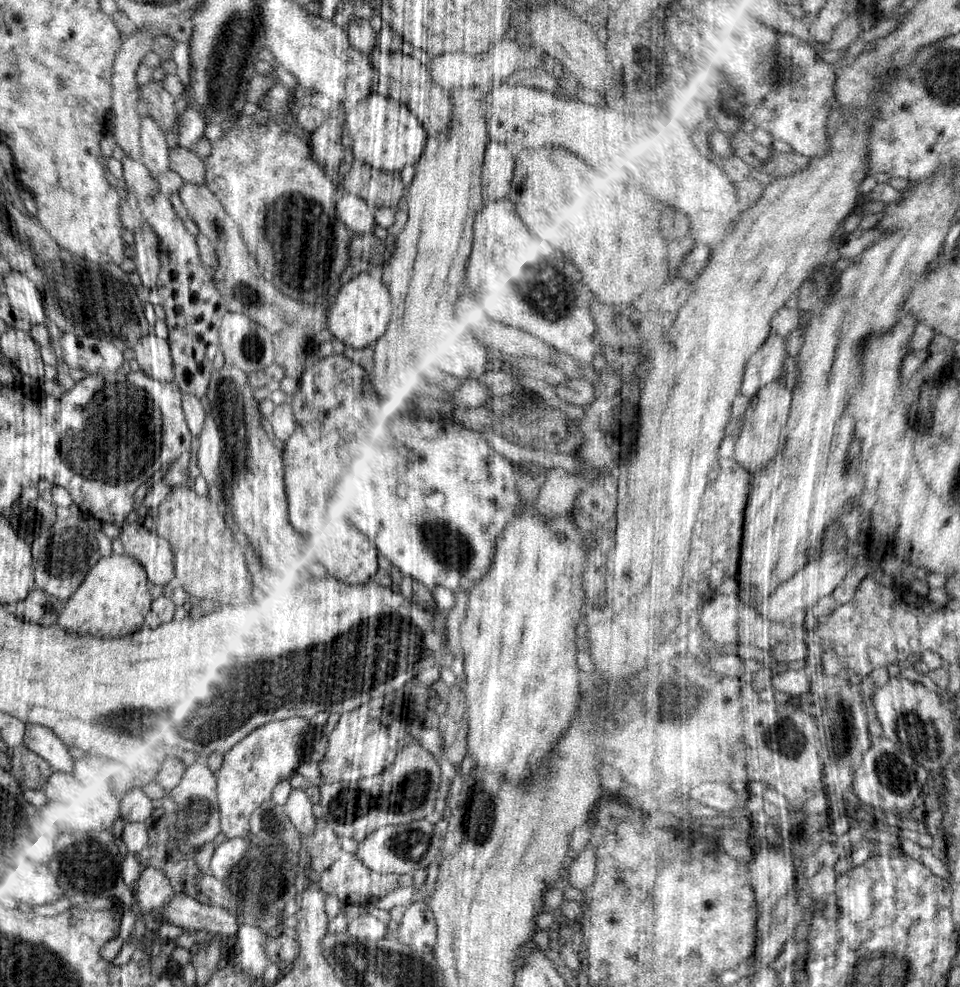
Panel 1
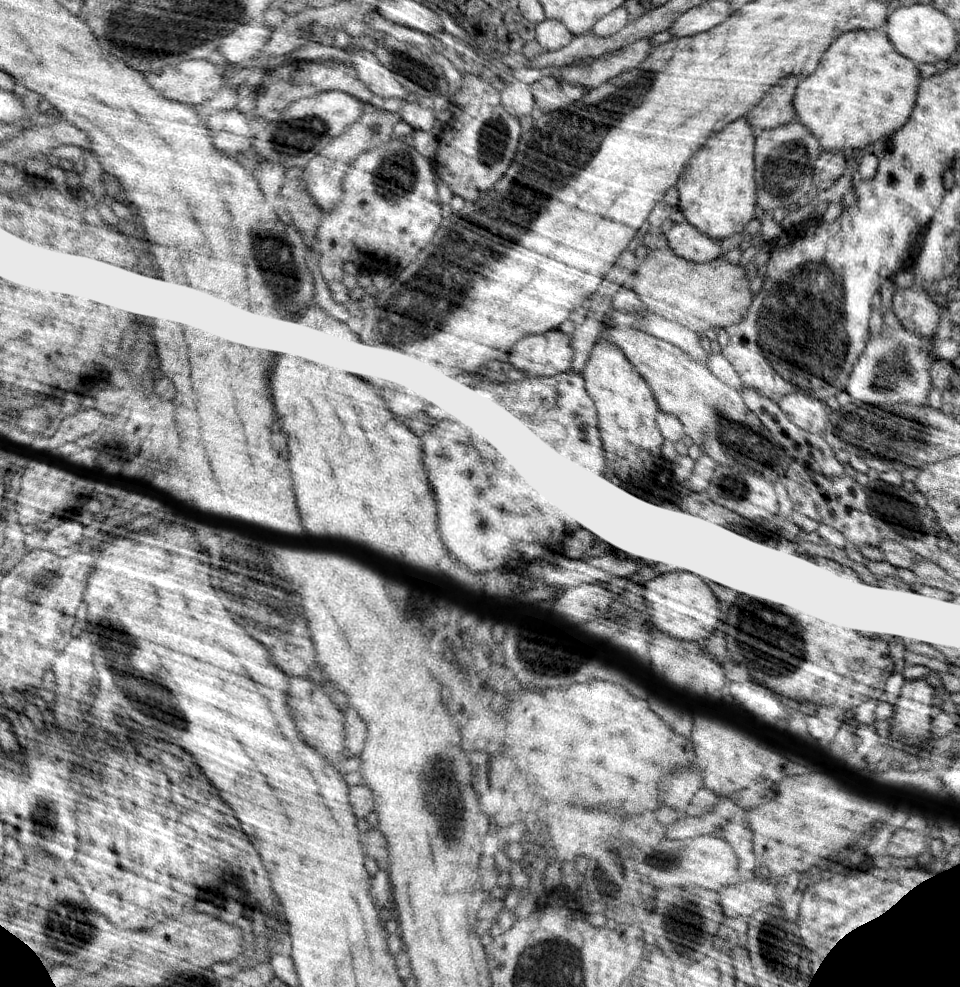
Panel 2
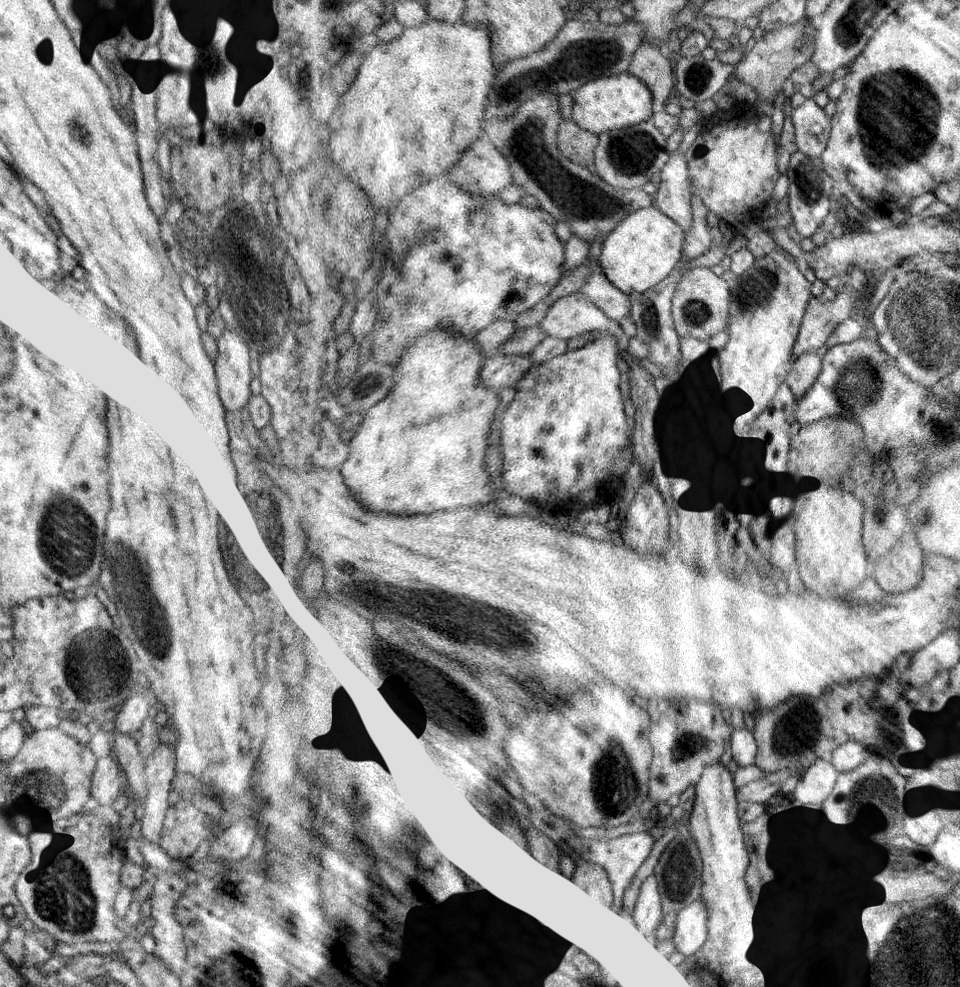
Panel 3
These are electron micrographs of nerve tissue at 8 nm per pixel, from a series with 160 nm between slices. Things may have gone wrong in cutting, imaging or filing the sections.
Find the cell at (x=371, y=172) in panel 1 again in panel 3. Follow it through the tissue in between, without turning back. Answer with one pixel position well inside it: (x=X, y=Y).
(x=576, y=144)

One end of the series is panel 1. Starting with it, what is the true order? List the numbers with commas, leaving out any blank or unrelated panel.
1, 2, 3

